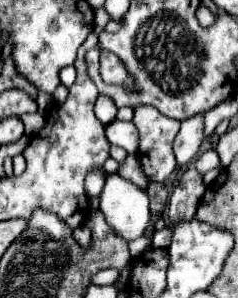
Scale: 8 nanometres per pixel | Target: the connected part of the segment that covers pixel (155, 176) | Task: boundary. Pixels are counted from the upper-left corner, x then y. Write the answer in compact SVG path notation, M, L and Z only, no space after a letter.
M135 107L133 117L139 129L137 159L149 183L165 183L177 167L173 153L173 139L179 133L179 121L161 115L155 107Z

